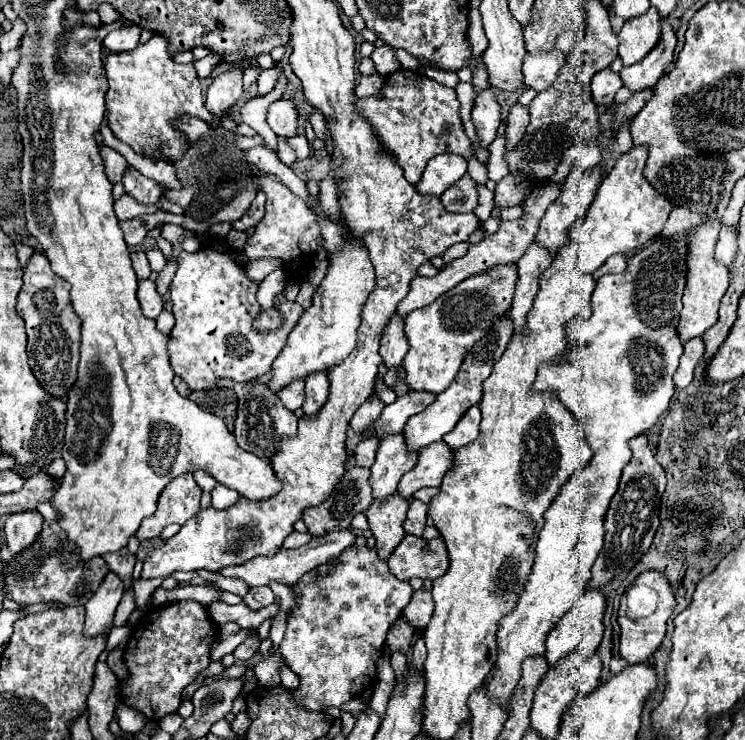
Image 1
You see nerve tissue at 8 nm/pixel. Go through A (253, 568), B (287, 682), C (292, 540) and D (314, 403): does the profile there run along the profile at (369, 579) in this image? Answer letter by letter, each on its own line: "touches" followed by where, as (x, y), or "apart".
A: touches (322, 564)
B: touches (296, 675)
C: apart
D: apart

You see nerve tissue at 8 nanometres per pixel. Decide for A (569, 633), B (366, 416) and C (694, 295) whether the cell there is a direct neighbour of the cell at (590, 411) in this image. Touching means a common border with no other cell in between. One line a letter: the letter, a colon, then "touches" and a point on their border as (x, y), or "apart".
A: touches (561, 619)
B: apart
C: touches (683, 291)

